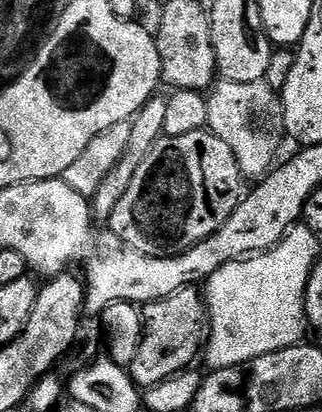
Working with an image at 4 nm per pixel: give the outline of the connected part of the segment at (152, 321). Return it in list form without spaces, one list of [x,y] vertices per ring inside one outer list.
[[[196,285],[179,288],[171,296],[150,302],[143,310],[144,330],[135,360],[127,367],[133,383],[139,388],[163,384],[198,361],[207,342],[207,307],[202,291]]]

